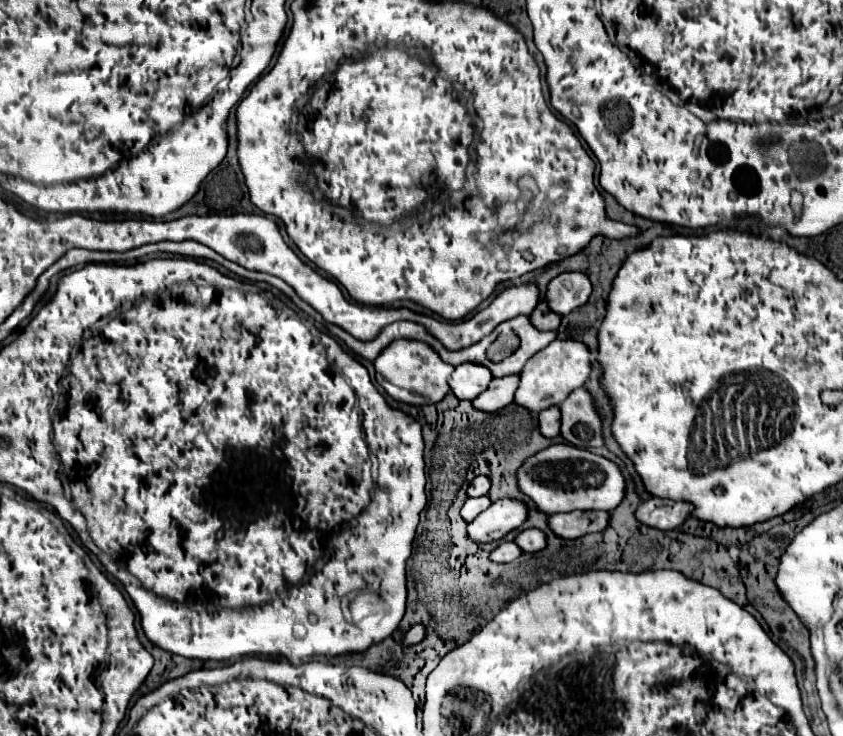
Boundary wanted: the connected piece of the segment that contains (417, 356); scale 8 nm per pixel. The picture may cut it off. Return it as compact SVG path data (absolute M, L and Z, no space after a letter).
M395 340L389 344L381 356L377 356L375 364L375 380L383 390L397 402L411 404L411 406L425 406L437 404L449 392L449 376L453 374L453 366L445 364L431 346L417 340Z

